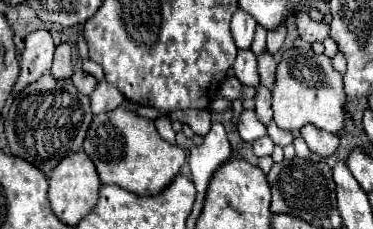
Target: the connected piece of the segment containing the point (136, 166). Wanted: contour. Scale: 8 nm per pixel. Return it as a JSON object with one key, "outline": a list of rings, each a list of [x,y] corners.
{"outline":[[[121,106],[93,118],[89,134],[83,142],[83,150],[93,160],[103,184],[113,184],[143,196],[163,190],[177,176],[181,164],[185,162],[185,152],[179,146],[167,144],[159,136],[153,120],[127,112]]]}

